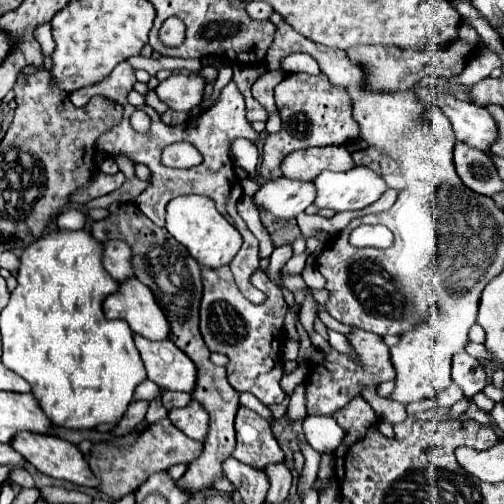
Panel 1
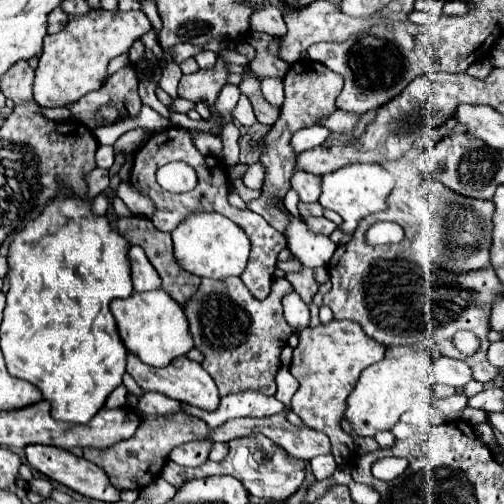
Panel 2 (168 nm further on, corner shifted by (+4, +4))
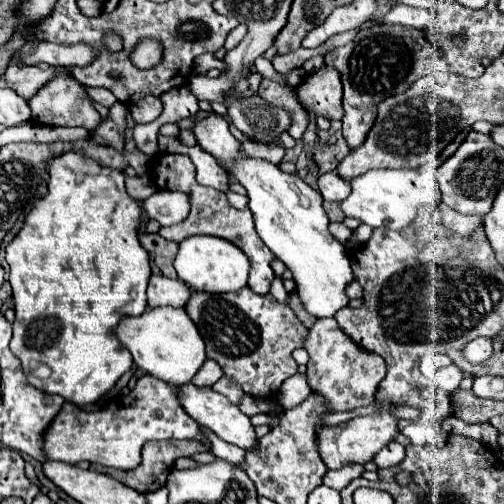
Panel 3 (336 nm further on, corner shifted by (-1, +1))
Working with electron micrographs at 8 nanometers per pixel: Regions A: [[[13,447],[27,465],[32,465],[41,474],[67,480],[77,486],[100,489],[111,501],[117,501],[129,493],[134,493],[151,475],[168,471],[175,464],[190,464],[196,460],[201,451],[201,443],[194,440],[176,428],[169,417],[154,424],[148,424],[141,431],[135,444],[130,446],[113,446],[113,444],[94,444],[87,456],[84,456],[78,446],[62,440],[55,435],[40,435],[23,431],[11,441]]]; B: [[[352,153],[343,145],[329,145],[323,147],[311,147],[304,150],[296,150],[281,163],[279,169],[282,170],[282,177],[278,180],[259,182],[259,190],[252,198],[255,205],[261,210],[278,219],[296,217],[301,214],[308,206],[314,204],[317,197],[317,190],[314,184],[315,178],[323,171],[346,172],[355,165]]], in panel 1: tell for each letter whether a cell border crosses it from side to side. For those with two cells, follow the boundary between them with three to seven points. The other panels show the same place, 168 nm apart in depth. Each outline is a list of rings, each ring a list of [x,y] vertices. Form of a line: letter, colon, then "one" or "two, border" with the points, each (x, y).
A: two, border (87, 456), (90, 469), (100, 481), (100, 488)
B: two, border (283, 176), (298, 179), (313, 181)

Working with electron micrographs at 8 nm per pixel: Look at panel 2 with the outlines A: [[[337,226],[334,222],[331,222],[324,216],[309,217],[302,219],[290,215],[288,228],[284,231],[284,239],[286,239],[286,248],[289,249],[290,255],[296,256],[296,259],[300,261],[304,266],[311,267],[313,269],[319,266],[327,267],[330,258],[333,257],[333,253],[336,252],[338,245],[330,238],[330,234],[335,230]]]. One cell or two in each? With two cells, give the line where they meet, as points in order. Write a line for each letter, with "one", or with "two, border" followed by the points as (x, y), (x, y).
A: two, border (304, 219), (303, 221), (311, 231), (329, 236)

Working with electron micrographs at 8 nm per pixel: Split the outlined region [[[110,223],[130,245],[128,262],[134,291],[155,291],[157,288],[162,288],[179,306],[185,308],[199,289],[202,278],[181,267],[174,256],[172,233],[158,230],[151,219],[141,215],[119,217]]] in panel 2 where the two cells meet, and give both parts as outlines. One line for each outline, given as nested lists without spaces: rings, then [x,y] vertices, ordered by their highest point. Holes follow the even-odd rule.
[[[132,215],[127,218],[119,217],[115,220],[113,219],[110,223],[118,234],[123,236],[125,240],[128,240],[129,245],[137,245],[140,246],[140,248],[144,248],[145,255],[161,278],[162,289],[167,292],[179,306],[185,308],[187,303],[191,301],[191,298],[195,296],[197,289],[199,289],[202,278],[192,272],[187,272],[187,270],[181,267],[181,264],[179,264],[179,261],[177,261],[174,256],[172,233],[158,230],[155,228],[155,225],[153,225],[151,219],[141,215]]]
[[[130,245],[128,262],[135,292],[155,291],[157,288],[162,288],[161,278],[145,255],[144,248]]]

